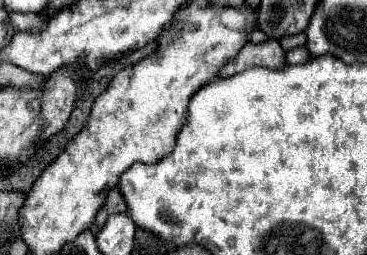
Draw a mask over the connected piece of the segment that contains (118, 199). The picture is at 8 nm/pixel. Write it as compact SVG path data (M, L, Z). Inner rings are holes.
M119 189L109 191L105 205L103 205L103 207L99 209L99 213L97 213L97 219L95 219L93 231L101 231L103 225L105 225L105 221L109 219L109 215L113 215L113 213L125 213L125 211L127 211L127 205L125 205L125 201L123 201Z

